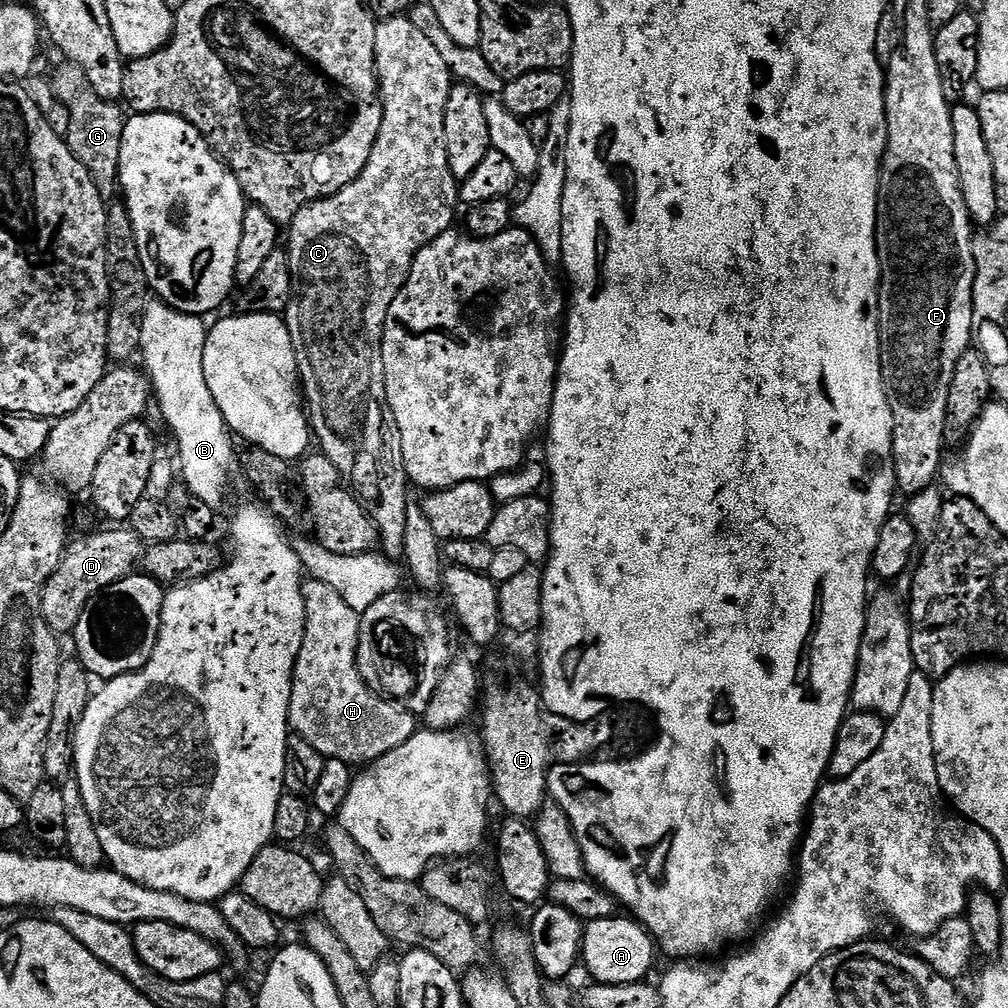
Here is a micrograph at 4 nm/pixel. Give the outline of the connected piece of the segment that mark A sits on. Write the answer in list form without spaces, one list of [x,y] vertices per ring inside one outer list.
[[[618,914],[612,920],[589,920],[584,929],[583,967],[588,967],[597,984],[638,984],[649,979],[648,971],[658,957],[656,941],[648,929],[627,915]]]

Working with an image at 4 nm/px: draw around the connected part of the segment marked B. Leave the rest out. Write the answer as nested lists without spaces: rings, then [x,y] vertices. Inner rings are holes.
[[[148,302],[141,318],[141,344],[139,355],[144,356],[143,371],[146,373],[154,393],[155,403],[160,403],[160,412],[172,430],[176,439],[176,448],[180,451],[178,472],[189,487],[195,499],[206,502],[206,506],[219,509],[224,495],[228,492],[228,479],[238,468],[238,456],[232,452],[233,433],[224,420],[222,410],[218,410],[218,402],[214,402],[214,394],[210,394],[210,386],[206,386],[206,370],[202,366],[202,358],[208,341],[208,328],[199,316],[191,316],[179,312],[163,302]]]

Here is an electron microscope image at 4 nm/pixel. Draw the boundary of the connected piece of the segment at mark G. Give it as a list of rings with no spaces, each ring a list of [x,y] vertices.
[[[69,62],[62,64],[61,68],[50,76],[50,83],[56,103],[66,106],[67,113],[70,114],[70,130],[66,137],[68,149],[74,154],[74,158],[78,158],[78,162],[82,162],[82,166],[86,166],[90,178],[94,178],[94,186],[98,186],[100,197],[106,202],[111,201],[117,195],[120,179],[125,109],[115,100],[102,98],[93,86],[90,86],[89,79],[79,66]]]

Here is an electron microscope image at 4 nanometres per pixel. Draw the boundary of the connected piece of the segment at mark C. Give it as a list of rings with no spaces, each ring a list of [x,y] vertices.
[[[407,15],[393,16],[391,20],[380,20],[376,26],[376,76],[380,79],[380,96],[384,99],[384,117],[382,130],[378,134],[378,142],[374,142],[374,150],[362,170],[362,174],[350,186],[338,190],[338,194],[328,196],[325,200],[315,200],[307,204],[286,228],[286,251],[290,270],[292,271],[292,301],[288,304],[286,323],[292,345],[296,351],[296,370],[300,373],[302,396],[306,401],[306,411],[310,417],[310,428],[314,433],[314,440],[320,443],[319,451],[340,471],[357,500],[368,511],[369,518],[374,522],[378,533],[378,544],[383,555],[389,558],[400,558],[404,555],[404,535],[406,534],[406,510],[410,503],[408,488],[410,481],[406,474],[406,466],[402,458],[402,442],[400,431],[396,429],[394,414],[386,398],[386,382],[384,381],[384,363],[382,362],[382,342],[384,341],[384,327],[386,314],[390,314],[390,306],[394,298],[403,290],[412,269],[416,256],[434,238],[449,231],[453,227],[452,219],[458,209],[458,181],[448,165],[446,154],[446,102],[452,93],[454,77],[451,70],[442,62],[442,54],[434,50],[430,38],[410,22]]]

